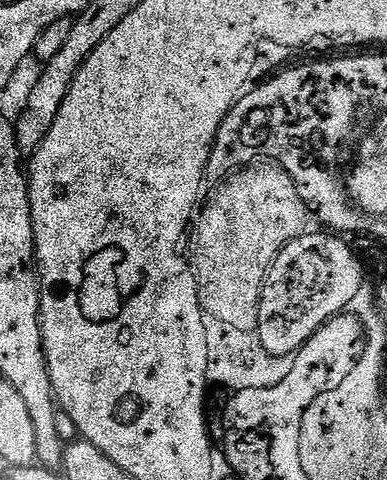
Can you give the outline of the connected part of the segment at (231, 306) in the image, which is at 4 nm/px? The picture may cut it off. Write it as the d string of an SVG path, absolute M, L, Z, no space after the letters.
M269 168L252 169L248 173L244 173L239 177L235 177L220 194L215 197L211 205L208 205L207 212L200 222L200 281L202 281L202 299L204 305L208 307L210 313L214 313L218 319L230 323L236 327L236 331L240 335L236 337L250 337L250 335L259 335L257 325L259 323L259 303L262 295L262 279L266 276L266 267L273 262L273 256L277 254L282 247L286 247L286 243L290 243L290 239L301 238L305 229L308 228L309 218L308 213L304 210L304 205L301 205L300 198L296 197L295 189L292 187L292 181L285 174L280 173L280 170Z

